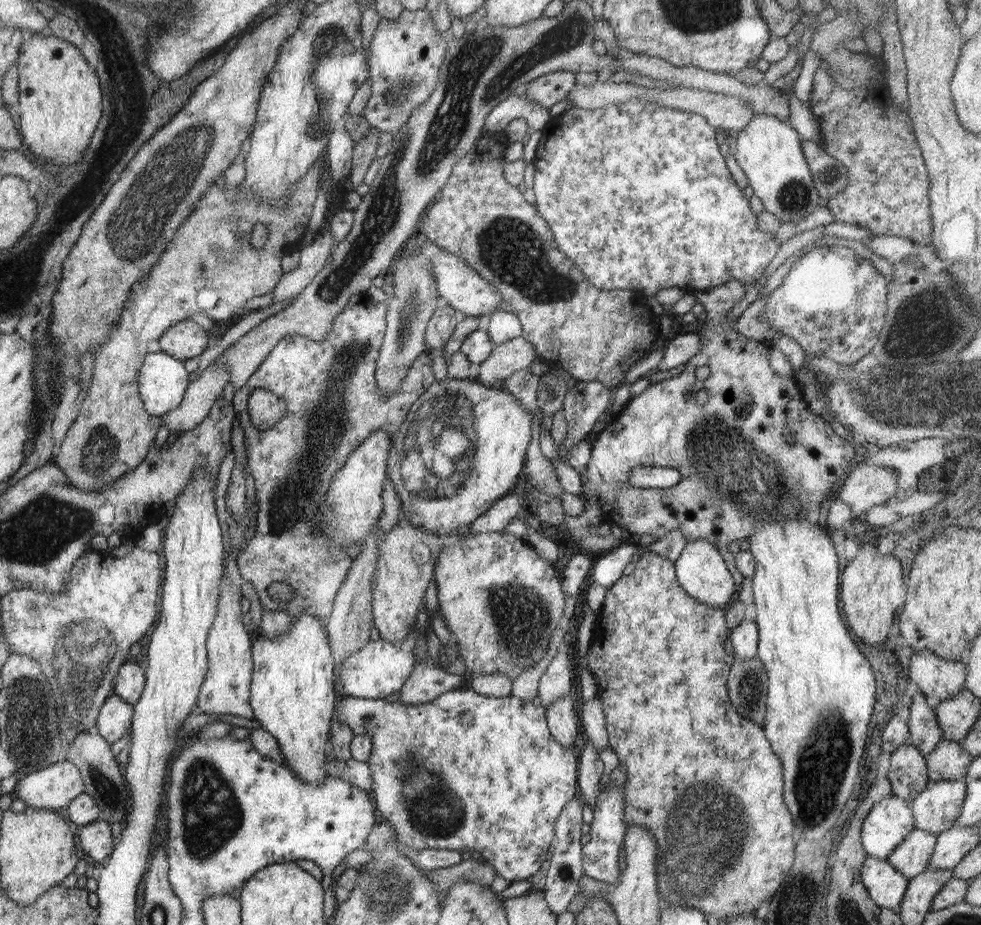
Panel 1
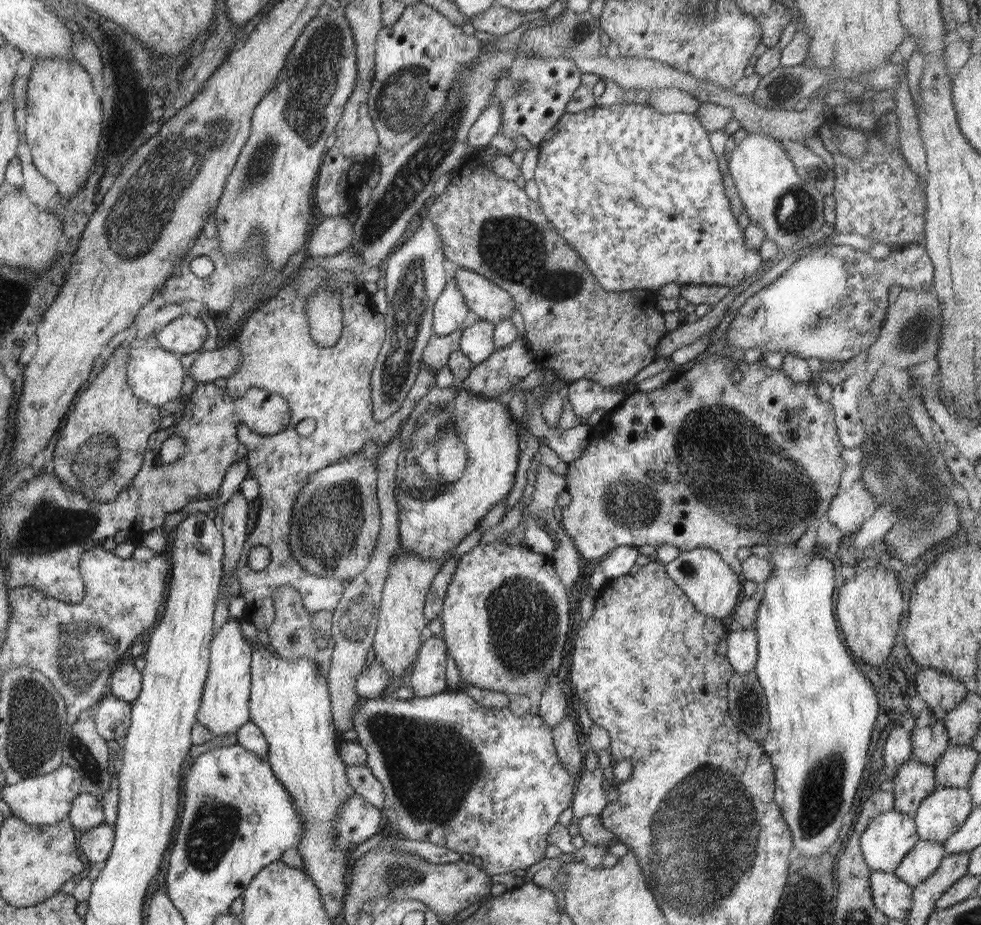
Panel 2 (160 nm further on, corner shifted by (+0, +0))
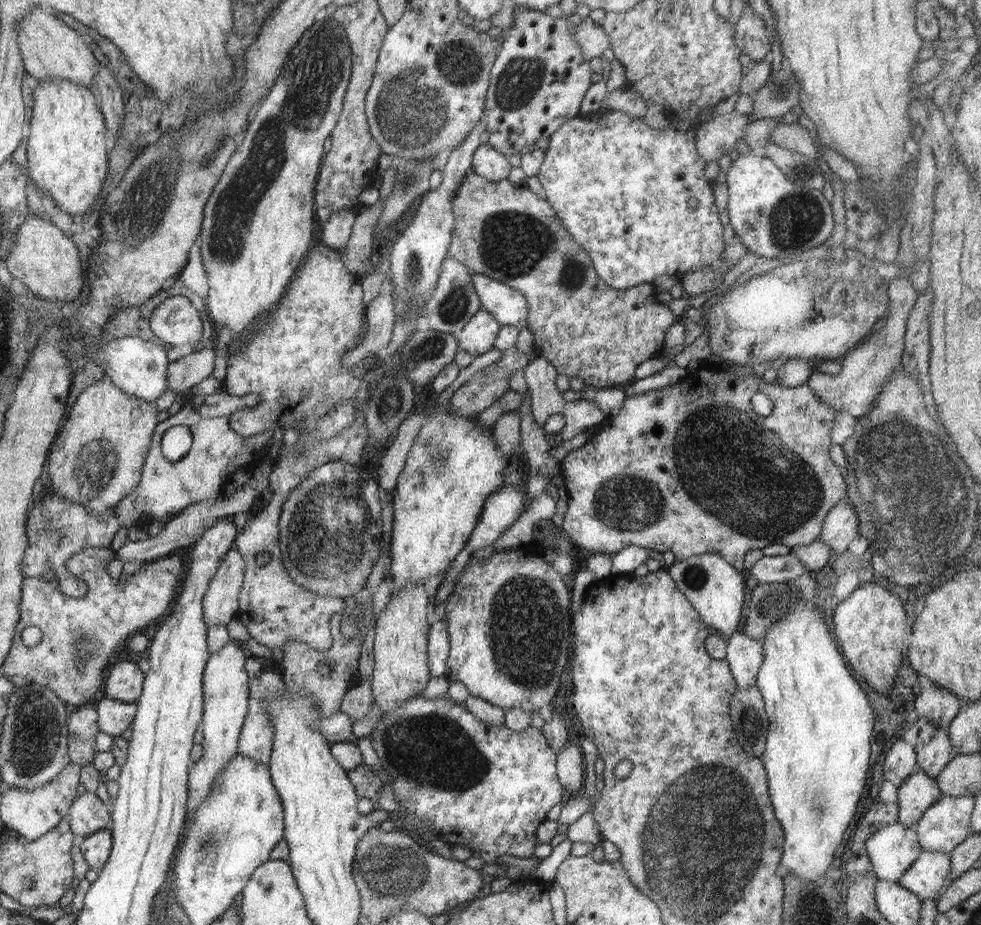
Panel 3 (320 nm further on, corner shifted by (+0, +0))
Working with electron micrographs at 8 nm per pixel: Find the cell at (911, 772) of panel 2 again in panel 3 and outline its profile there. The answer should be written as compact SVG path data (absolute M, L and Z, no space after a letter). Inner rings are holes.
M921 770L910 775L898 788L898 823L914 827L922 819L926 809L935 804L941 796L934 778Z

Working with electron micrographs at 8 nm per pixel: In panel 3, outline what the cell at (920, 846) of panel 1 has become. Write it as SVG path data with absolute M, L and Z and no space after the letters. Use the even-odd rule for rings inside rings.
M920 850L920 857L901 876L900 886L922 900L937 900L951 883L951 858L948 853Z

